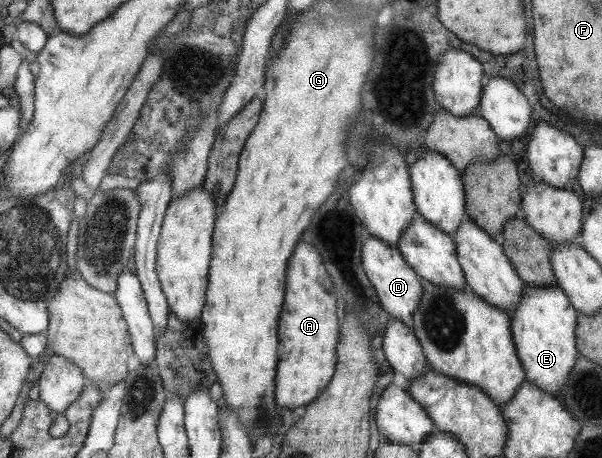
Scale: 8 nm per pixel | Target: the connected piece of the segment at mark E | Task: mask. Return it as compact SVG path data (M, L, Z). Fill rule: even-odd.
M558 285L525 289L517 307L509 313L512 337L526 372L526 381L542 391L556 394L556 397L565 389L569 373L580 356L576 347L577 314L567 294Z

